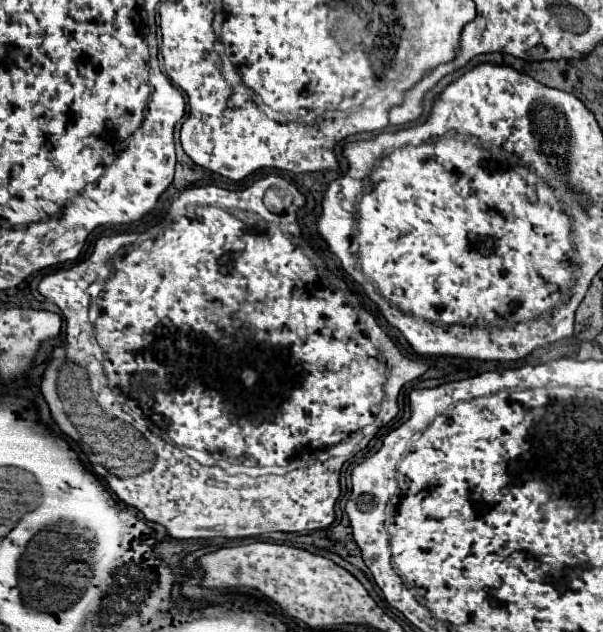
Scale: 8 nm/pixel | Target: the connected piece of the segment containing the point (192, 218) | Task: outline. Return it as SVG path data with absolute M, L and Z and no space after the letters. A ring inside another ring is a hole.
M270 174L270 175L267 175L267 176L265 176L265 177L263 177L263 178L261 178L261 180L257 180L257 182L255 182L255 184L253 184L253 186L249 186L249 188L245 188L245 189L243 189L243 190L228 190L228 189L224 189L224 188L221 188L221 187L218 187L218 186L215 186L215 185L203 185L203 186L202 186L202 185L201 185L201 186L199 186L199 185L194 185L194 186L192 186L192 187L193 187L193 188L187 188L187 190L183 190L183 194L181 194L181 196L179 196L179 198L177 198L177 200L175 200L175 202L173 202L173 204L171 204L171 208L169 208L169 214L167 214L167 215L166 215L166 216L165 216L165 217L164 217L164 219L163 219L163 220L162 220L162 221L161 221L161 222L159 222L159 223L158 223L158 224L157 224L157 225L155 225L155 226L154 226L154 227L152 227L152 228L150 228L150 229L148 229L148 230L147 230L147 231L145 231L145 232L142 232L142 233L133 233L133 232L132 232L132 233L121 233L121 234L117 234L117 235L113 235L113 236L101 236L101 238L98 238L98 239L97 239L97 244L95 244L95 250L93 250L93 254L91 254L91 256L89 256L89 258L87 258L87 260L83 260L83 262L79 262L79 264L75 264L75 266L73 266L73 268L69 268L69 270L61 270L61 272L53 272L53 274L47 274L47 276L45 276L45 278L43 278L43 280L41 280L41 282L39 282L39 288L37 288L37 290L39 290L39 294L43 294L43 296L45 296L45 298L47 298L47 300L51 300L51 302L53 302L53 304L57 304L57 306L59 306L59 310L61 310L61 314L63 314L63 316L65 316L65 322L67 322L67 330L65 330L65 340L67 340L67 344L65 344L65 346L55 346L55 348L53 348L53 352L51 352L51 358L49 358L49 362L47 362L47 368L45 368L45 372L43 372L43 382L41 382L41 392L43 392L43 396L45 396L45 400L47 400L47 404L49 404L49 408L51 408L51 414L53 414L53 418L55 418L55 422L57 422L57 426L59 426L59 428L61 428L61 430L63 430L63 432L65 432L65 434L67 434L67 436L71 436L71 438L73 438L73 440L75 440L75 442L79 442L79 446L81 446L81 448L83 448L83 452L85 452L85 454L87 454L87 456L89 456L89 458L91 458L91 464L93 464L93 470L95 470L95 474L97 474L97 476L101 476L101 478L105 478L105 480L107 480L107 484L109 484L109 488L111 488L111 490L113 490L113 492L115 492L115 494L117 494L117 496L119 496L119 498L121 498L121 500L123 500L123 502L125 502L125 504L129 504L129 506L135 506L135 508L137 508L137 510L139 510L139 512L141 512L141 514L143 514L143 516L145 516L145 518L147 518L147 520L151 520L151 522L157 522L157 524L161 524L161 526L165 526L165 528L167 528L167 532L169 532L169 536L173 536L173 538L217 538L217 536L221 536L221 538L233 538L233 536L237 536L237 538L247 538L247 536L257 536L257 534L269 534L269 532L311 532L311 531L315 531L315 530L323 530L323 529L325 529L325 528L329 528L329 526L331 526L331 524L332 524L332 523L333 523L333 522L334 522L334 520L335 520L335 500L337 500L337 498L339 498L339 474L341 474L341 466L343 466L343 462L345 462L345 459L346 459L346 461L347 461L347 460L349 460L349 459L351 459L351 458L352 458L352 457L353 457L353 456L354 456L354 455L356 455L356 454L357 454L357 453L358 453L358 452L357 452L357 450L356 450L356 448L357 448L357 446L358 446L358 445L359 445L359 444L360 444L360 442L361 442L361 441L362 441L362 440L363 440L363 439L364 439L364 438L365 438L365 437L369 437L369 439L368 439L368 440L369 440L369 441L370 441L370 440L371 440L371 439L372 439L372 438L374 438L374 437L375 437L375 435L376 435L376 434L377 434L377 433L378 433L378 431L379 431L379 430L380 430L380 429L381 429L381 428L382 428L382 427L384 427L384 426L386 426L386 425L387 425L387 422L391 422L391 421L392 421L392 420L393 420L393 419L394 419L394 418L395 418L395 417L396 417L396 415L397 415L397 414L398 414L398 413L397 413L397 410L399 410L399 408L397 408L397 396L399 396L399 390L401 390L401 388L403 388L403 384L405 384L405 382L411 382L411 381L413 381L413 380L417 380L417 379L418 379L418 378L419 378L419 377L421 377L421 376L422 376L422 375L423 375L423 374L424 374L424 373L425 373L425 372L426 372L426 371L427 371L427 370L428 370L428 368L429 368L429 366L428 366L428 364L427 364L427 363L425 363L425 362L424 362L424 361L423 361L423 360L421 360L421 359L409 359L409 358L406 358L406 357L405 357L405 356L403 356L403 354L401 354L401 352L399 352L399 348L397 348L397 346L395 346L395 344L393 344L393 340L391 340L391 338L389 338L389 336L387 336L387 334L385 334L385 332L383 332L383 330L381 330L381 326L379 326L379 324L377 324L377 320L375 320L375 318L373 318L373 316L371 316L371 314L369 314L369 312L367 312L367 310L365 310L365 308L363 308L363 306L361 306L361 302L359 302L359 300L357 300L357 298L355 298L355 294L353 294L353 292L351 292L351 290L349 290L349 286L347 286L347 284L345 284L345 280L343 280L343 278L339 278L339 276L337 276L337 274L333 274L333 272L331 272L331 270L327 270L327 266L325 266L325 262L323 262L323 260L321 260L321 258L319 258L319 256L317 256L317 254L315 254L315 252L313 252L313 250L311 250L311 246L309 246L309 244L307 244L307 242L305 242L305 240L303 240L303 236L301 236L301 228L299 228L299 223L298 223L298 221L297 221L297 211L298 211L298 210L299 210L299 209L300 209L300 208L301 208L301 206L303 206L303 204L305 204L305 196L303 196L303 194L301 194L301 192L299 192L299 190L297 190L297 188L296 188L296 187L295 187L295 185L293 185L293 184L292 184L292 183L289 183L289 181L288 181L288 180L286 180L286 179L285 179L285 178L283 178L283 177L282 177L282 176L279 176L279 175L278 175L278 174ZM269 188L281 188L281 190L287 190L287 192L289 192L289 194L291 194L291 196L293 196L293 204L291 204L291 208L289 208L289 210L287 210L287 212L285 212L285 214L281 214L281 216L275 216L275 214L271 214L271 212L269 212L269 210L265 210L265 206L263 206L263 204L259 204L259 202L263 202L263 194L265 194L265 190L269 190ZM257 216L271 216L271 222L265 222L265 220L261 220L261 218L257 218ZM98 277L101 277L101 278L103 278L103 279L104 279L104 280L105 280L105 286L104 286L104 287L103 287L103 290L101 290L101 292L99 292L99 295L98 295L98 297L97 297L97 298L96 298L96 299L95 299L95 300L94 300L94 302L92 302L92 300L90 300L90 306L89 306L89 296L87 296L87 292L85 292L85 290L87 290L87 288L89 288L89 284L91 284L91 282L94 282L94 281L96 281L96 279L97 279L97 278L98 278ZM85 308L89 308L89 312L88 312L88 317L89 317L89 313L99 313L99 315L97 315L97 316L98 316L98 317L97 317L97 320L95 320L95 322L92 322L92 321L90 321L90 319L89 319L89 318L87 318L87 316L85 316ZM63 352L65 352L65 358L67 358L67 360L73 360L73 362L77 362L77 364L79 364L79 366L81 366L81 368L63 368ZM117 420L121 420L121 422L125 422L125 424L127 424L127 430L129 430L129 432L125 432L125 424L121 424L121 428L119 428L119 430L121 430L121 432L123 432L123 440L117 440L117 432L115 432L115 430L113 430L113 426L115 426L115 424L117 424ZM225 457L228 457L228 459L229 459L229 460L228 460L228 461L229 461L229 463L220 463L220 462L221 462L221 460L222 460L222 459L223 459L223 458L225 458Z

